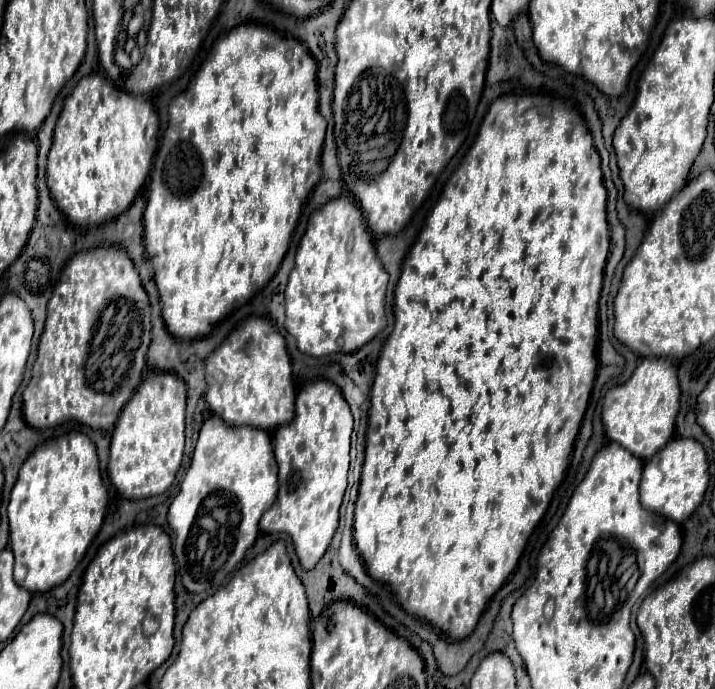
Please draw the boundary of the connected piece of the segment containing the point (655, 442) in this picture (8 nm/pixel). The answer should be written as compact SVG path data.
M642 358L634 374L604 396L602 422L606 436L622 448L630 450L640 460L648 460L674 436L674 420L678 414L680 388L676 378L676 364L670 358Z

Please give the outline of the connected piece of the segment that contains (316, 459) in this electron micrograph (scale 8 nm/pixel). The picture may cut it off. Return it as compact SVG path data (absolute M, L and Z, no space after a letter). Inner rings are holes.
M310 380L296 394L294 420L272 434L278 464L278 496L260 520L262 532L286 532L292 536L300 564L310 570L324 556L336 528L338 510L346 490L350 464L352 412L342 390L330 380Z

